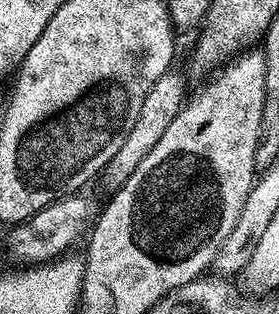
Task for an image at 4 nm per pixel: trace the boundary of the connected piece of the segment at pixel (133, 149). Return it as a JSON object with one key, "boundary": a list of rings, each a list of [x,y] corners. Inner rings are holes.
{"boundary":[[[177,70],[165,72],[160,78],[156,78],[156,82],[152,82],[148,94],[144,94],[140,114],[136,114],[136,122],[132,122],[132,130],[128,130],[128,138],[124,138],[124,143],[116,150],[116,154],[112,154],[112,158],[108,158],[108,162],[102,168],[100,181],[102,180],[102,188],[106,194],[119,192],[124,182],[128,182],[132,174],[136,174],[136,166],[140,166],[140,162],[152,150],[152,146],[156,146],[156,142],[164,138],[164,130],[168,130],[172,118],[176,118],[176,114],[181,110],[187,99],[185,96],[182,90],[182,76]]]}

